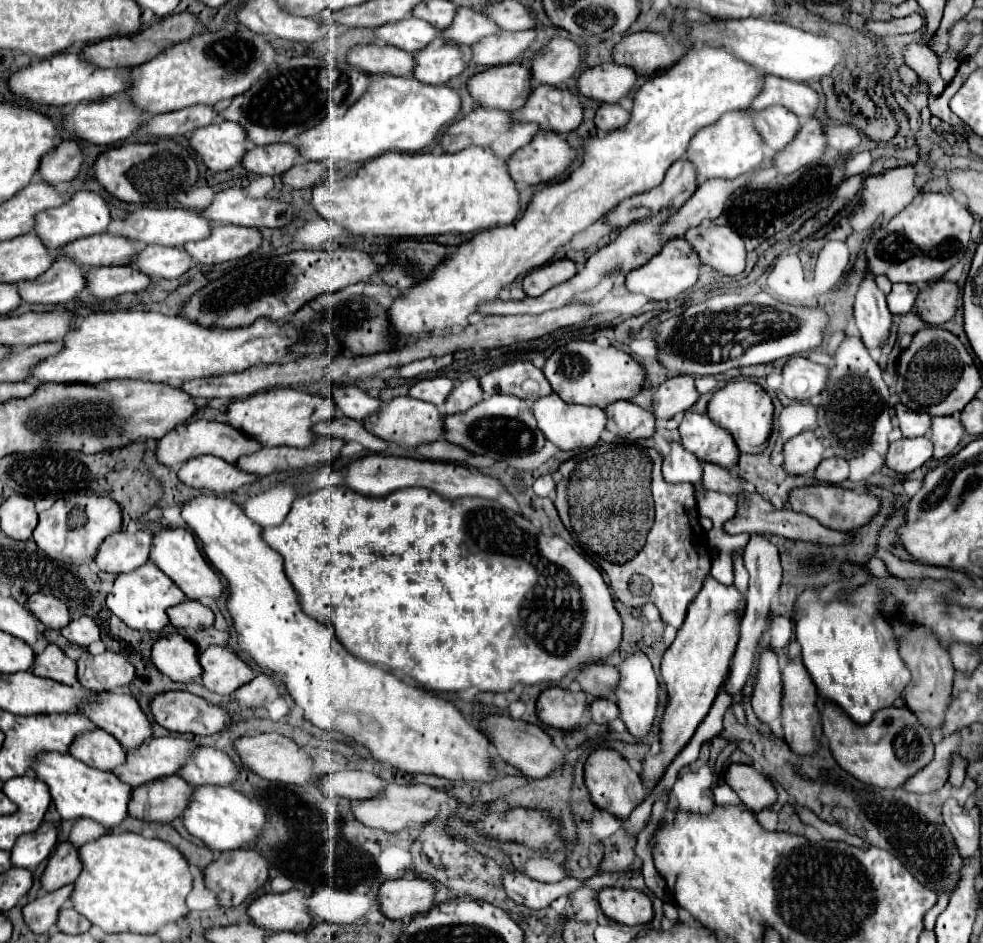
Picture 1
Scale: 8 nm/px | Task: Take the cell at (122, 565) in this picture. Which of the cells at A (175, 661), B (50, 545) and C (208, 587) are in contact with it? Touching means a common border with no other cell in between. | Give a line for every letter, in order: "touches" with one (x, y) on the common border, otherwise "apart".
A: apart
B: touches (99, 547)
C: touches (149, 546)

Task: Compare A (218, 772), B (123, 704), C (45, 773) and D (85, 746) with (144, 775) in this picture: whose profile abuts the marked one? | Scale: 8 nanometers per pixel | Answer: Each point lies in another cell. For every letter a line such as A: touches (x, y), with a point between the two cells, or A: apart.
A: touches (187, 759)
B: touches (139, 744)
C: touches (121, 780)
D: touches (122, 763)

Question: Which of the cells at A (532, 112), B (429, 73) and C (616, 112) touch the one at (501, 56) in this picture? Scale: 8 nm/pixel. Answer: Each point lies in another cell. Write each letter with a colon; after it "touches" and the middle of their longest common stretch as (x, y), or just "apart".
A: apart
B: touches (471, 54)
C: apart

